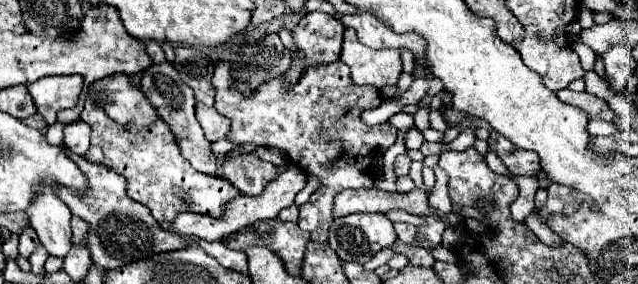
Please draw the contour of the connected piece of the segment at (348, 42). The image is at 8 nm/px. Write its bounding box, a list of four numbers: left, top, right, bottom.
[340,29,402,89]

